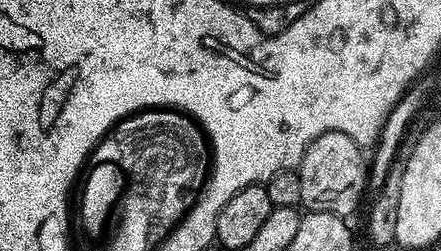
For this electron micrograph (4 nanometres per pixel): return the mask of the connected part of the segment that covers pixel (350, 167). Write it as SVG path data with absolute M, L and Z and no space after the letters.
M326 133L313 139L297 167L302 208L313 213L332 213L344 219L350 218L367 185L367 161L363 153L361 146L349 139L349 135Z

